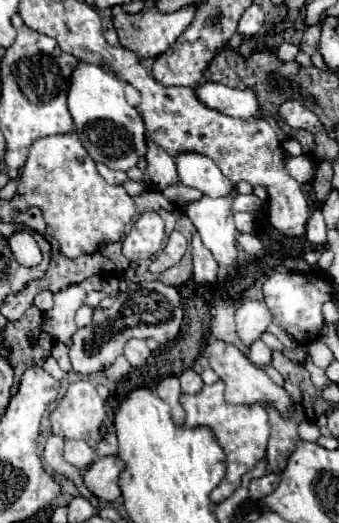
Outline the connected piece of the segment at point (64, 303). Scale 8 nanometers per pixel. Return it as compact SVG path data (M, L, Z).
M92 277L92 279L86 279L84 283L78 283L64 291L54 293L54 307L52 307L52 311L48 311L48 323L42 323L42 327L32 333L32 341L36 341L40 331L46 331L54 339L58 339L70 347L72 335L78 331L78 327L74 323L74 313L84 303L88 293L100 291L100 289L102 289L102 277Z

